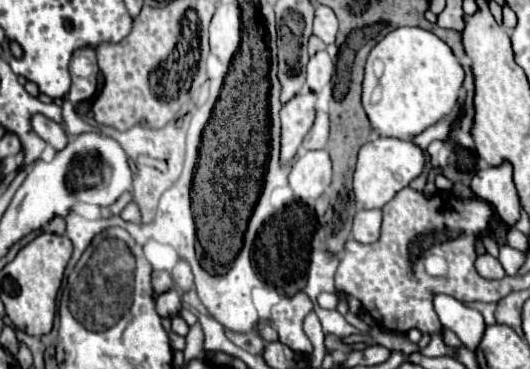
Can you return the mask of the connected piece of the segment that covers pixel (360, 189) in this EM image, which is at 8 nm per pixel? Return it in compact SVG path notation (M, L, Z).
M376 138L362 146L354 172L354 196L360 208L382 208L390 198L406 188L414 178L422 174L426 166L424 150L414 142L402 142L398 138Z

